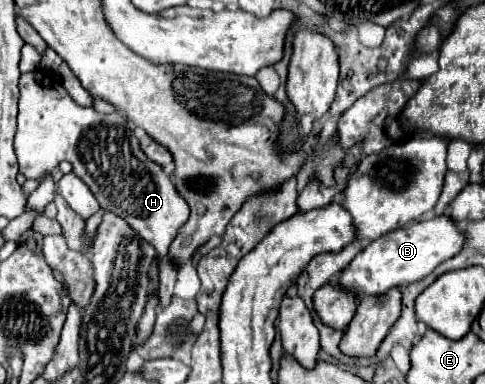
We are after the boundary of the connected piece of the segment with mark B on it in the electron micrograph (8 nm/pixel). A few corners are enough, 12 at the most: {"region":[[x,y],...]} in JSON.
{"region":[[448,216],[396,228],[340,272],[342,290],[382,296],[458,254]]}

